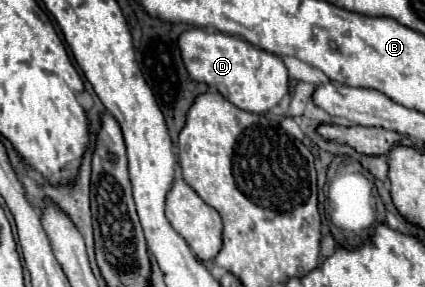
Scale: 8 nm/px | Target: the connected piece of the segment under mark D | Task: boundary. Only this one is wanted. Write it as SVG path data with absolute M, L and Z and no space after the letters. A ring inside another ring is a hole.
M188 29L178 37L178 47L184 57L188 75L214 87L224 99L228 99L238 109L250 113L266 113L280 103L288 93L288 69L284 61L268 51L262 51L244 39L220 31L208 29Z

